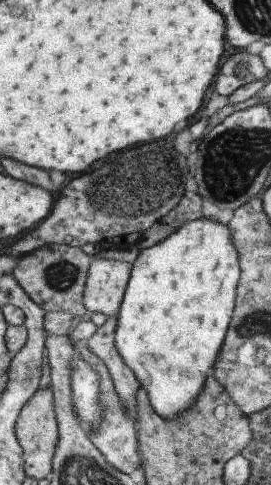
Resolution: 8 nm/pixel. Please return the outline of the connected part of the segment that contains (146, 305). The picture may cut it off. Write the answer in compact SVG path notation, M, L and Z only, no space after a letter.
M207 217L187 221L171 236L139 253L120 308L116 343L124 361L146 388L154 409L166 419L175 421L189 409L194 410L192 406L203 393L205 380L208 382L207 376L223 348L242 272L240 254L232 228Z

